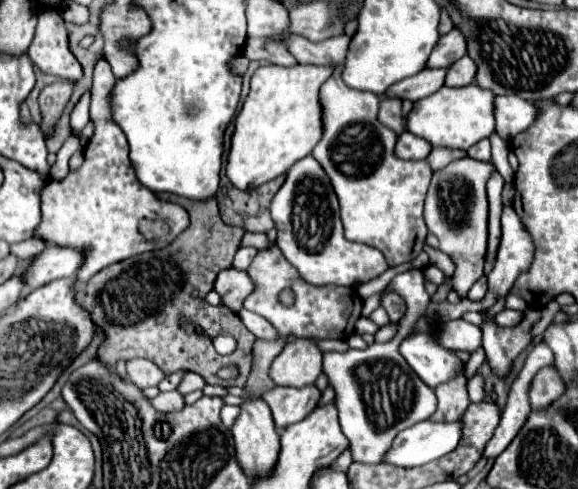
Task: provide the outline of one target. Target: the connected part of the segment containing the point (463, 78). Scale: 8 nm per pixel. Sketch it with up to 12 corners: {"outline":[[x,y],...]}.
{"outline":[[464,56],[446,72],[446,86],[472,84],[476,66]]}

